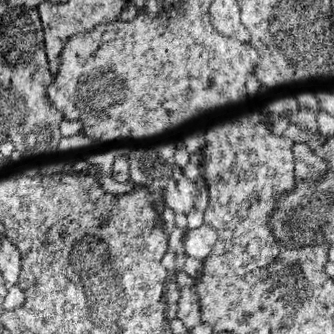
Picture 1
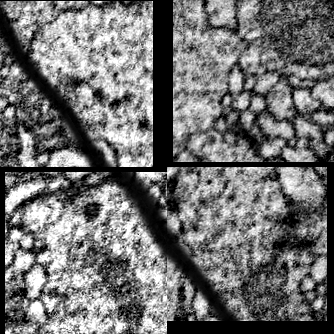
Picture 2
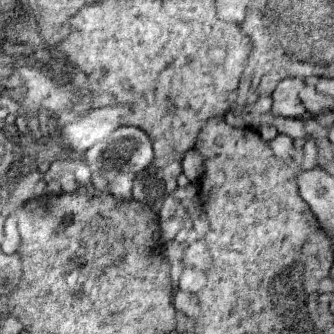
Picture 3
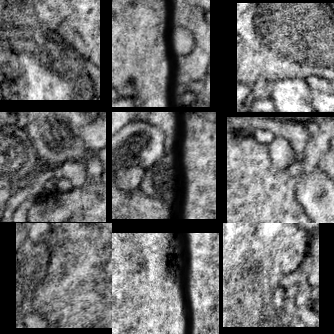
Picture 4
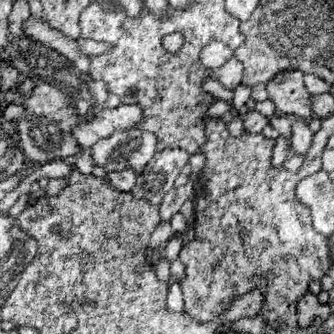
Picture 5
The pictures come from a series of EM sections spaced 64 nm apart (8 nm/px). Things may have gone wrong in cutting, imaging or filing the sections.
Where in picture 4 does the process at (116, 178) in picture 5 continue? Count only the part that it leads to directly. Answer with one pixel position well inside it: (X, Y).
(128, 181)

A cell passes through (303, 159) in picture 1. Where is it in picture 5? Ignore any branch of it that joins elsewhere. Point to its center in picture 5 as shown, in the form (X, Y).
(316, 191)

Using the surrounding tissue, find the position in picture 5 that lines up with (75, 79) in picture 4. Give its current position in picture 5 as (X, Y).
(73, 91)

